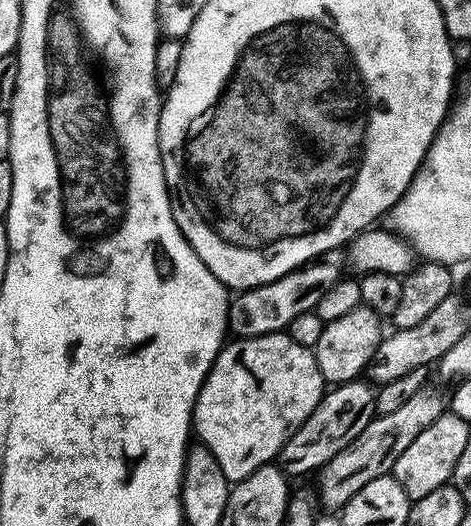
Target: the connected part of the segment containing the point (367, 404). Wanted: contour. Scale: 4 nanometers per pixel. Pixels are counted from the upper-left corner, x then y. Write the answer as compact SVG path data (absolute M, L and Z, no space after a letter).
M358 382L340 383L332 386L323 399L309 413L307 420L287 438L279 450L277 466L284 475L307 475L318 472L331 459L339 459L341 449L345 449L361 432L368 430L375 409L375 391L370 386L358 387Z

